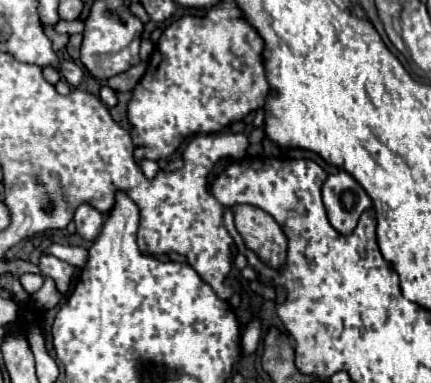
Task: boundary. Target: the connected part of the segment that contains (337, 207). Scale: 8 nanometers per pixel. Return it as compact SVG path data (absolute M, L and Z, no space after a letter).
M339 171L323 183L323 205L333 229L347 235L357 227L361 213L371 207L371 197L349 173Z

